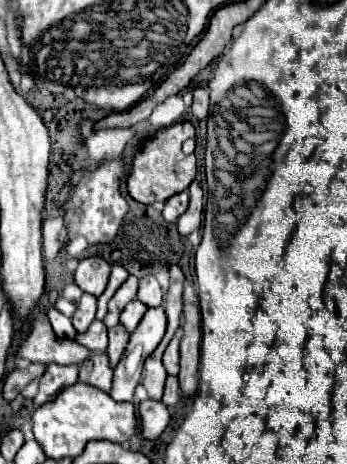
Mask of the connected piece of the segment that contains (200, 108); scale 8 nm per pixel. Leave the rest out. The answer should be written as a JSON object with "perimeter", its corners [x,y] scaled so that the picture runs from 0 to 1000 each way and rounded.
{"perimeter":[[[571,185],[571,190],[559,190],[553,203],[559,203],[559,220],[553,220],[548,237],[571,259],[588,259],[599,250],[599,194],[588,185]]]}

